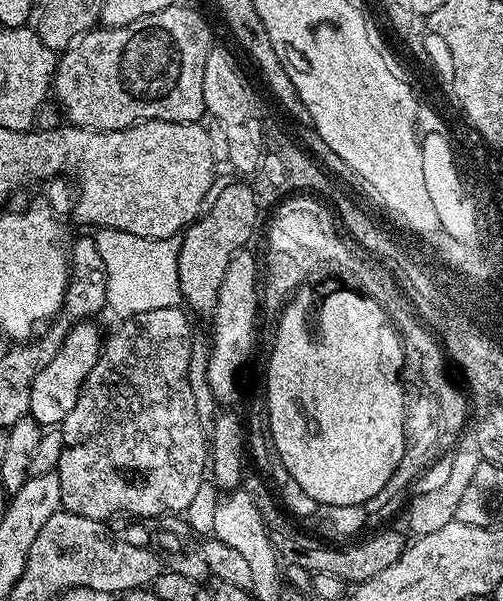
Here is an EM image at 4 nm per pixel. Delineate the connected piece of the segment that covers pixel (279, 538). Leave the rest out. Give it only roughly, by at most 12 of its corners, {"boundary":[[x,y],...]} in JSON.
{"boundary":[[396,531],[351,545],[275,532],[287,566],[330,573],[348,585],[390,569],[402,550]]}

